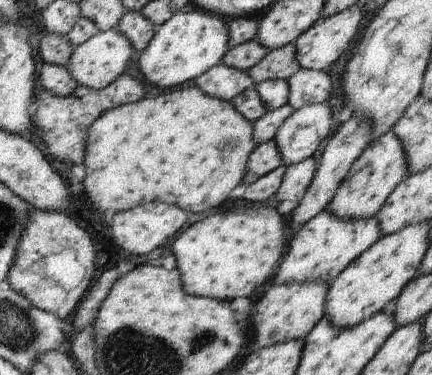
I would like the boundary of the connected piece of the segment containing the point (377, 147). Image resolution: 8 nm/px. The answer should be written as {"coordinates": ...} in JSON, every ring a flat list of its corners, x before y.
{"coordinates":[[392,131,375,138,351,164,347,177,326,209,342,220,375,218,389,195,409,174,407,166,403,146]]}

